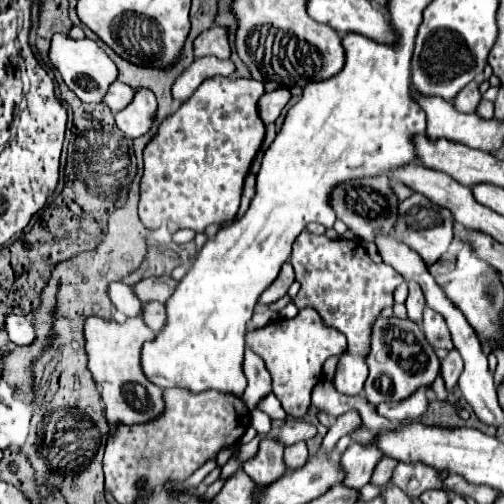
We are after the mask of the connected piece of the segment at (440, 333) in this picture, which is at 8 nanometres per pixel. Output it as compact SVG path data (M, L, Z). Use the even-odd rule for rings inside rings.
M430 308L424 310L422 332L426 334L428 342L434 348L446 348L446 350L452 350L454 348L454 344L450 340L450 332L446 328L446 322L442 322L442 316L438 316L438 312L434 314L434 310L430 310Z

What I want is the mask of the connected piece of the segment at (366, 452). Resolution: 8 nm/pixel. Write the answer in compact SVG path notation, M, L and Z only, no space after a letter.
M352 442L346 452L342 454L342 466L346 468L346 486L362 488L370 482L370 476L374 472L374 466L382 458L382 452L378 452L378 446L372 444L358 444Z

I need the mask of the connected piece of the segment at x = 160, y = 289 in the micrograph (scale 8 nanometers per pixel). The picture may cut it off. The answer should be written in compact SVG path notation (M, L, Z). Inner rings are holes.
M158 276L158 278L144 278L134 286L134 292L138 292L140 300L144 304L156 300L156 302L166 302L176 290L176 280L172 276Z

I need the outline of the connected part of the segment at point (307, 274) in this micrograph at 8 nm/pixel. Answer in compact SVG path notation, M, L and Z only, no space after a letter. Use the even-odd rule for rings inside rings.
M308 230L296 238L288 261L296 272L296 280L302 284L294 298L298 310L314 308L326 326L342 332L348 340L350 352L340 356L334 378L338 392L350 396L360 394L368 376L366 358L370 354L372 326L384 308L394 306L394 290L404 282L402 276L384 262L372 262L366 248L356 240L328 240L326 236L314 236Z

